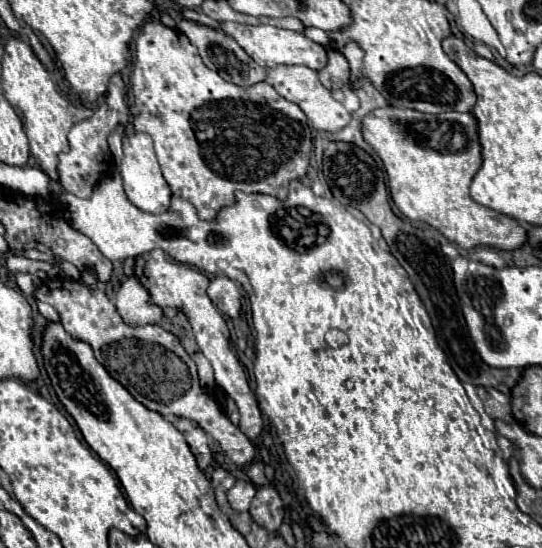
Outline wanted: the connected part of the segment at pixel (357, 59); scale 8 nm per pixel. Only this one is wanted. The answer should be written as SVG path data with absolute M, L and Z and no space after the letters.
M348 41L348 43L344 45L344 57L348 59L350 69L352 69L352 81L354 81L356 77L364 75L364 71L362 71L364 51L362 51L362 47L360 47L356 41Z

